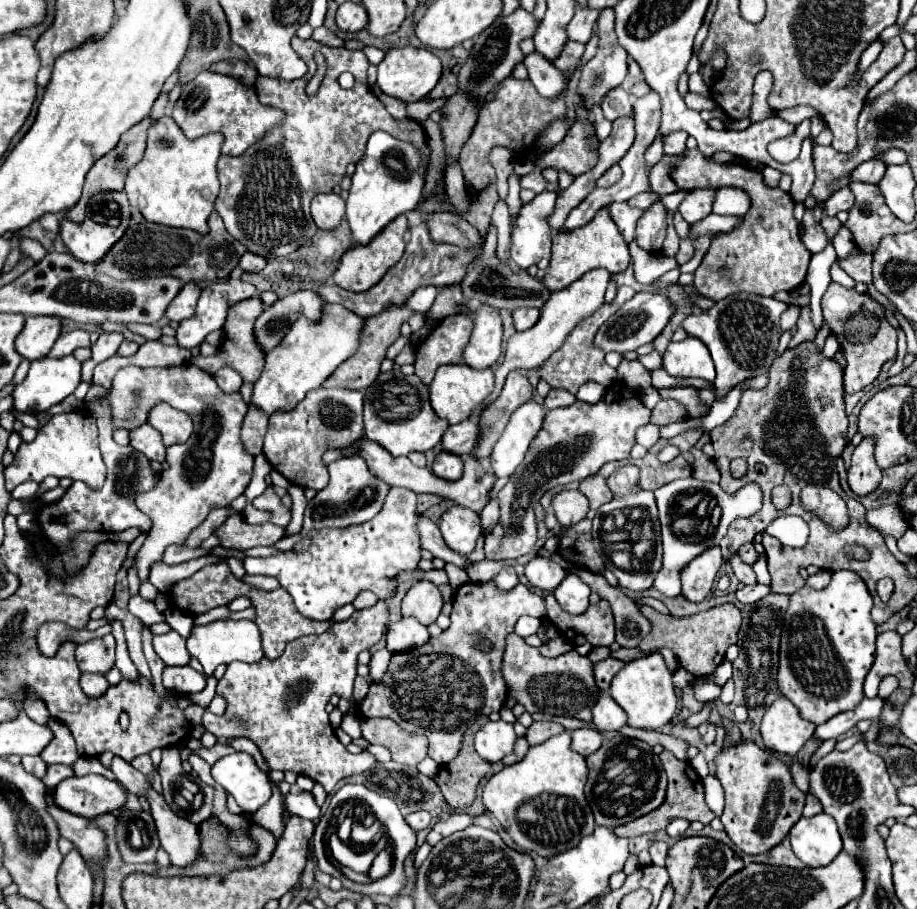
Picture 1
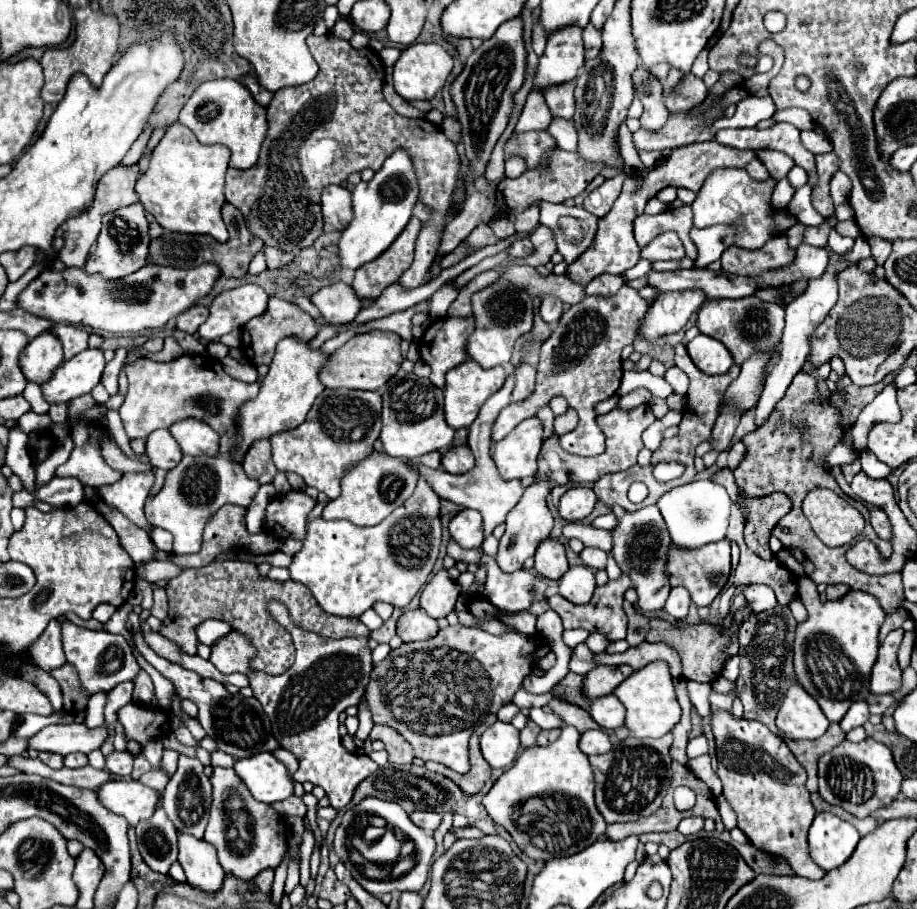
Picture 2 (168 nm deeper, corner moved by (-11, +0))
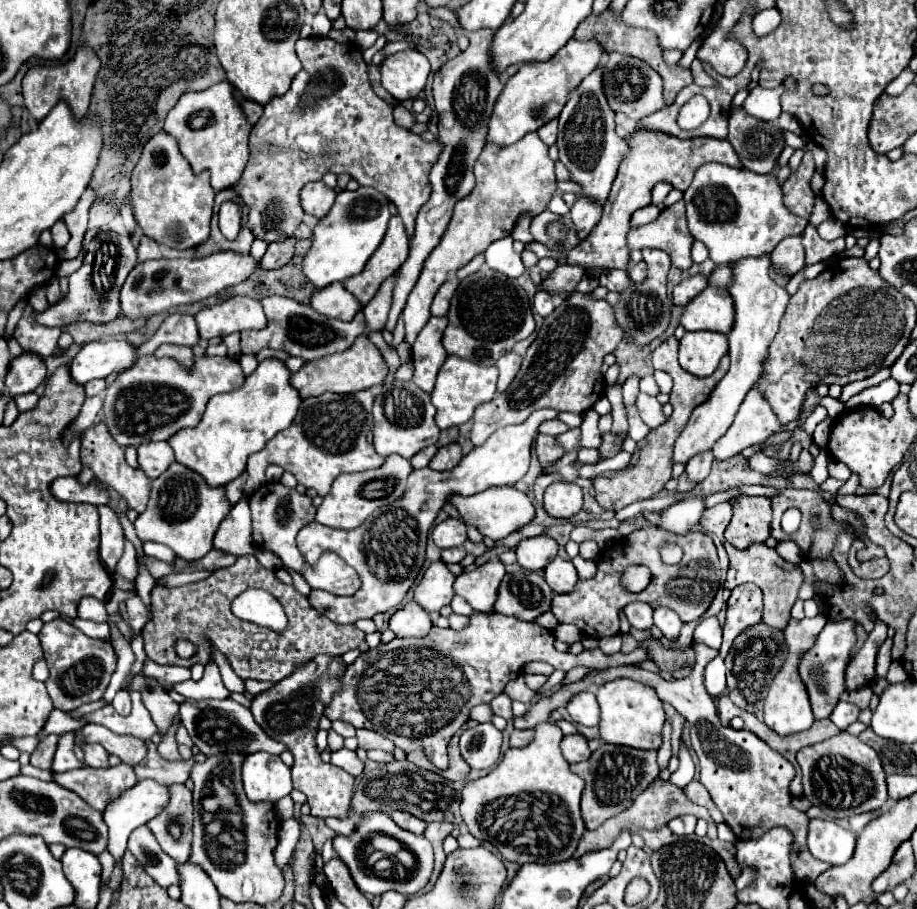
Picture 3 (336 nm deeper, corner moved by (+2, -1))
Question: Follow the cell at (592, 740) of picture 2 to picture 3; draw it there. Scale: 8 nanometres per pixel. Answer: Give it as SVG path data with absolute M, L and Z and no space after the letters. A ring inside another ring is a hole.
M567 735L567 737L563 737L561 751L563 751L563 757L569 763L585 761L591 755L591 751L587 747L587 739L583 735Z

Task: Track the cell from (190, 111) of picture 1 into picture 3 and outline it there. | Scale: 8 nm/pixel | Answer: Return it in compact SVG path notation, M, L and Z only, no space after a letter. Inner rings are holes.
M223 81L205 91L185 93L165 119L165 133L177 139L179 151L189 161L195 175L209 171L215 191L237 185L249 161L249 131L251 123L243 115L233 97L233 87Z

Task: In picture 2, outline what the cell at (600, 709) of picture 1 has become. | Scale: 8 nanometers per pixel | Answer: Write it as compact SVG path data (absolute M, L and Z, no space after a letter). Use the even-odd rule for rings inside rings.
M608 694L608 696L596 698L592 702L590 716L600 724L600 728L616 730L616 728L624 726L626 708L622 708L622 704L618 704L618 698L614 694Z

